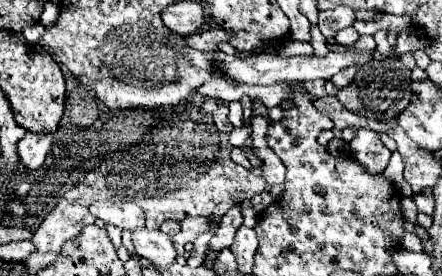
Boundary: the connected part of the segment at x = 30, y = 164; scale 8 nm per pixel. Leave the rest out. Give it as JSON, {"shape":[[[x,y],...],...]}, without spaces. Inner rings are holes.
{"shape":[[[27,132],[21,140],[19,140],[19,158],[23,162],[23,166],[27,170],[37,170],[43,166],[51,146],[53,146],[53,138],[51,132],[49,134],[33,134]]]}

